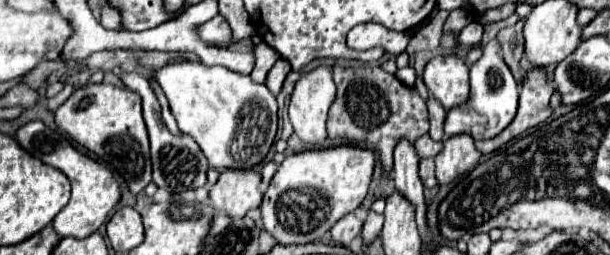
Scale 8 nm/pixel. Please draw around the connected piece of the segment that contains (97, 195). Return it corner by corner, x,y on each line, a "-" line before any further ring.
30,121
30,123
22,125
16,131
16,139
30,155
44,161
46,165
60,169
72,183
70,203
52,221
52,227
56,229
56,233
62,237
84,239
90,233
98,231
100,225
106,221
106,217
110,215
110,211
118,205
118,201
122,197
120,183
114,179
112,171
108,167
104,167
102,163
98,163
96,159
92,159
90,155
78,151
68,139
66,139
66,147
64,147
64,137
60,133
48,129
42,121

